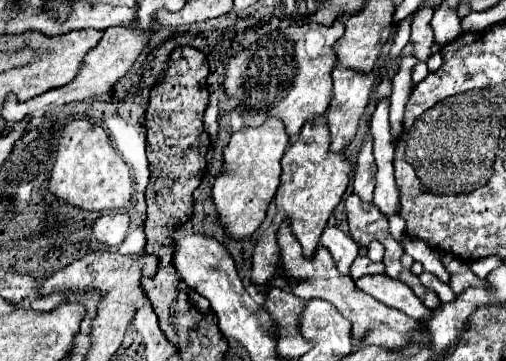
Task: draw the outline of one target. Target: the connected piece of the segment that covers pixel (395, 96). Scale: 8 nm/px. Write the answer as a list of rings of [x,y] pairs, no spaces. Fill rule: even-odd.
[[[404,56],[398,74],[392,80],[392,94],[390,94],[390,132],[394,138],[402,132],[402,116],[404,106],[408,102],[408,96],[414,88],[412,84],[412,68],[414,68],[414,56]]]

